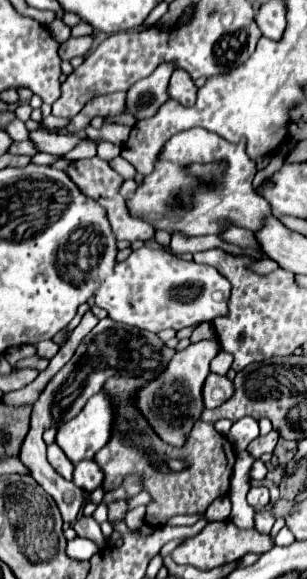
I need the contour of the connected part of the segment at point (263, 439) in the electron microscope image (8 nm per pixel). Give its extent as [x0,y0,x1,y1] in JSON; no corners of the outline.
[248,430,278,458]

